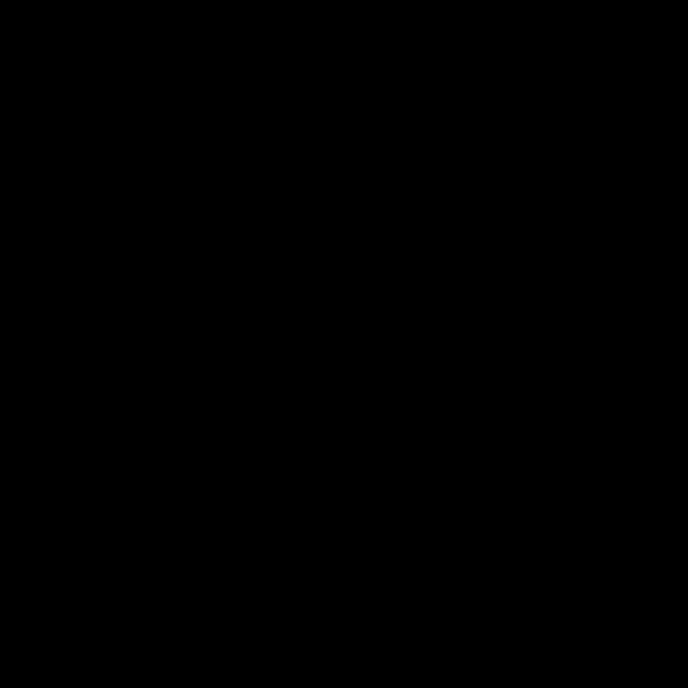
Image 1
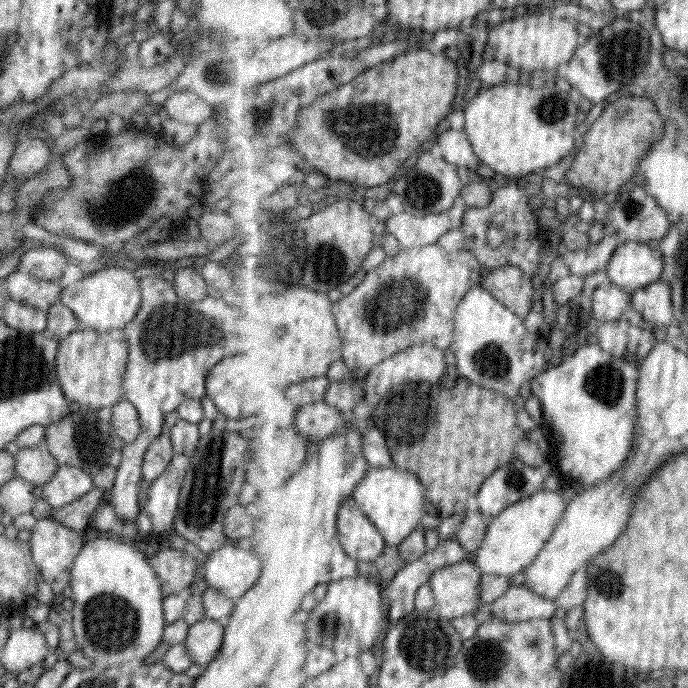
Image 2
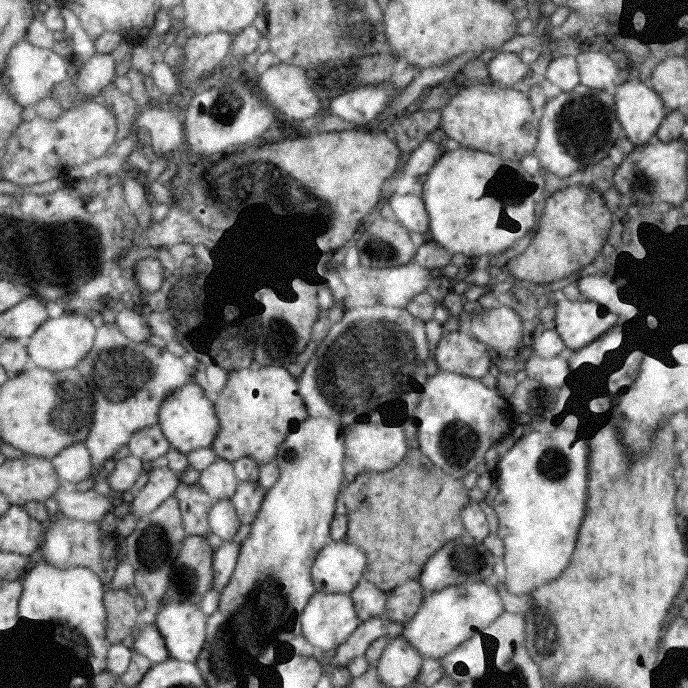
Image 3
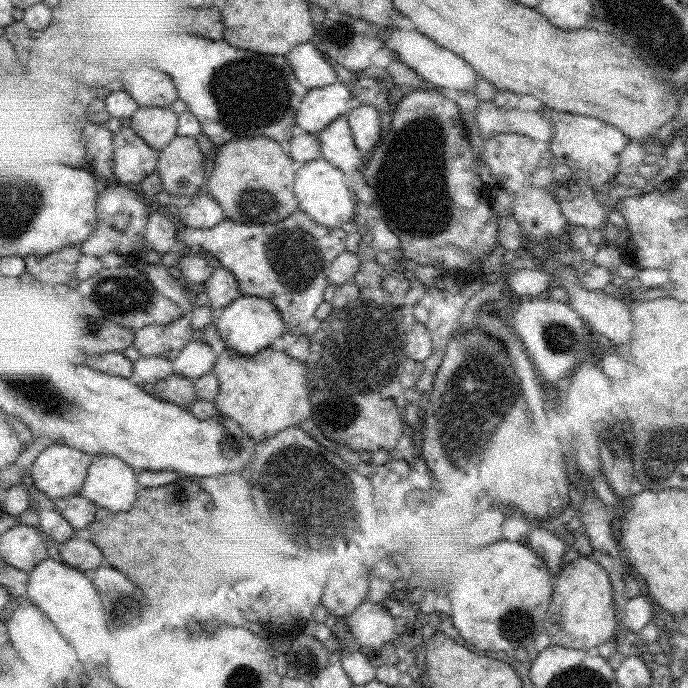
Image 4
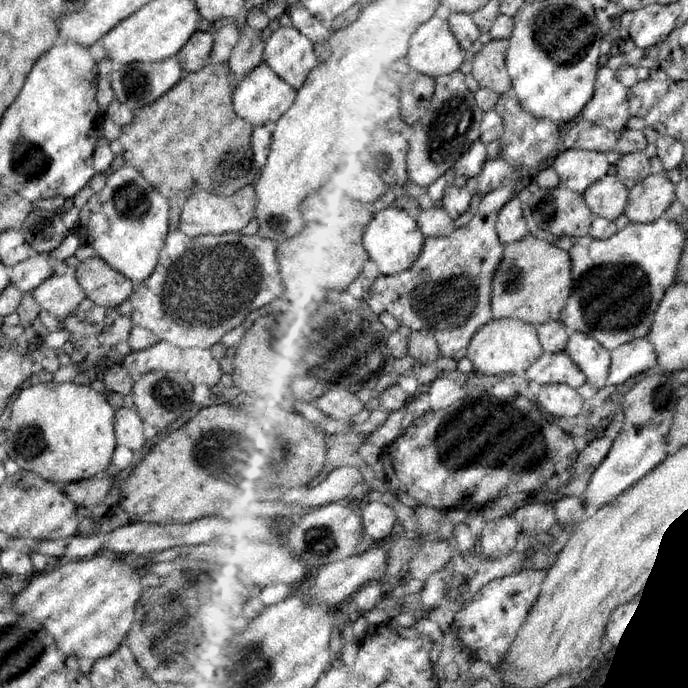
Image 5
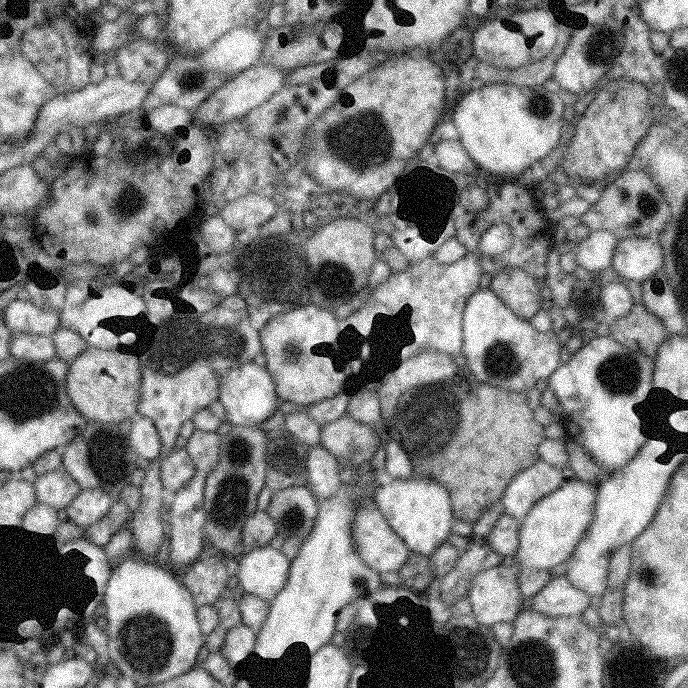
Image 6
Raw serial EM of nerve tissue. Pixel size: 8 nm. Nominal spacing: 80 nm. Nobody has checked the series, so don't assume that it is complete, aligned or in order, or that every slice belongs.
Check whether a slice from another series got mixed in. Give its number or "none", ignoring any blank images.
none

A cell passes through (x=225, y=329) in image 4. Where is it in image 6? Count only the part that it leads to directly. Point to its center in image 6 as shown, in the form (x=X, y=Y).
(x=247, y=393)

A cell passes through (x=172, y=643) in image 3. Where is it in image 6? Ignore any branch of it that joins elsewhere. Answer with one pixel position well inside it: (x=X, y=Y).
(x=263, y=572)

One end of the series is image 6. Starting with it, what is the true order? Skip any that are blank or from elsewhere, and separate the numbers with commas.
6, 2, 5, 4, 3

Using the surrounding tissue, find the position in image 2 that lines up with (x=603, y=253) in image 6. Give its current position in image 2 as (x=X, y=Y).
(x=601, y=261)

